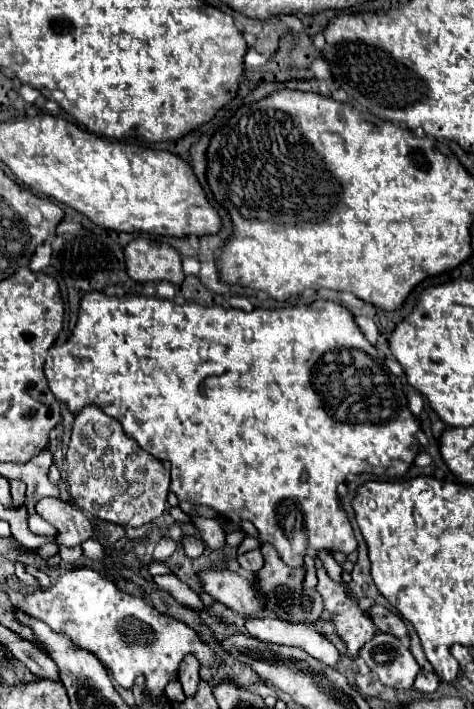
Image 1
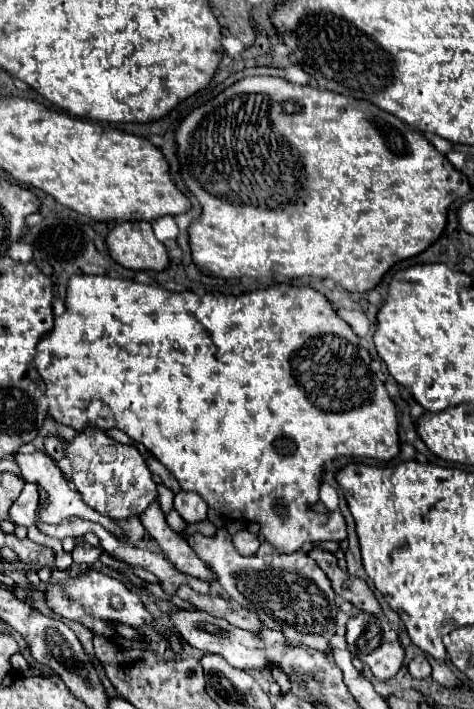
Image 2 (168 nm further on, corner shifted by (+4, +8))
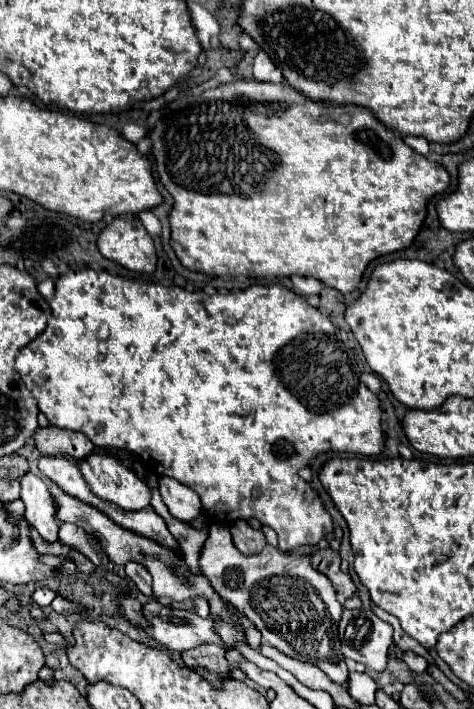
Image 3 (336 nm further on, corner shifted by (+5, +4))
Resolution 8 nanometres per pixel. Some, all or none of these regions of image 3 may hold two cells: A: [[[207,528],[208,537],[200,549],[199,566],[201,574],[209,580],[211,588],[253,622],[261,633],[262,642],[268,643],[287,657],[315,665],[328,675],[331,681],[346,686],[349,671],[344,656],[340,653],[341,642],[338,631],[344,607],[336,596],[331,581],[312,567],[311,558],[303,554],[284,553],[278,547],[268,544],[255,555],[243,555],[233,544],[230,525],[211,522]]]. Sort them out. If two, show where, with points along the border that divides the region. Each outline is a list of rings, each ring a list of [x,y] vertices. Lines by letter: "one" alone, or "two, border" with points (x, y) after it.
A: one

